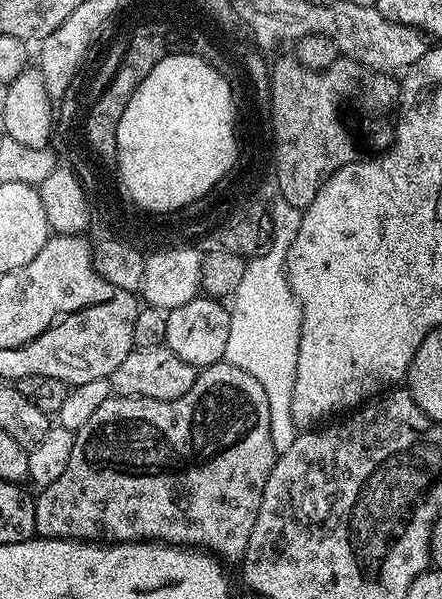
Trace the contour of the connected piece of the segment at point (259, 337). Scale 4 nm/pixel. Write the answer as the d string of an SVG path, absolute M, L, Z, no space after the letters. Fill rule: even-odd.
M279 244L265 255L246 260L243 279L239 279L239 287L231 298L224 356L224 360L259 379L259 387L263 387L263 395L267 395L269 404L271 443L278 454L287 451L298 435L291 415L291 399L299 359L301 305L285 278L286 252L286 246Z

